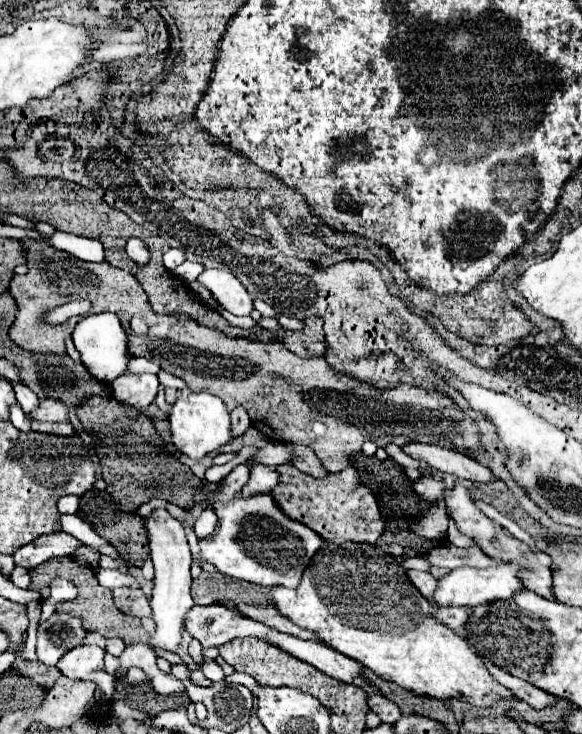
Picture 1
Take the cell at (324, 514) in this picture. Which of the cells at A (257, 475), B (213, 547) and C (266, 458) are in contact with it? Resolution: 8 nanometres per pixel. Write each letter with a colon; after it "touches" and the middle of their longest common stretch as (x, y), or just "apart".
A: touches (277, 479)
B: touches (293, 518)
C: touches (283, 463)

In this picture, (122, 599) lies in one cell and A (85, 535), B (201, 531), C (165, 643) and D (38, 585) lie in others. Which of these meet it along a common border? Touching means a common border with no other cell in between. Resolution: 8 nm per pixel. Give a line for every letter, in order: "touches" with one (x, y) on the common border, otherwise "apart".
A: apart
B: apart
C: touches (150, 608)
D: touches (121, 610)

